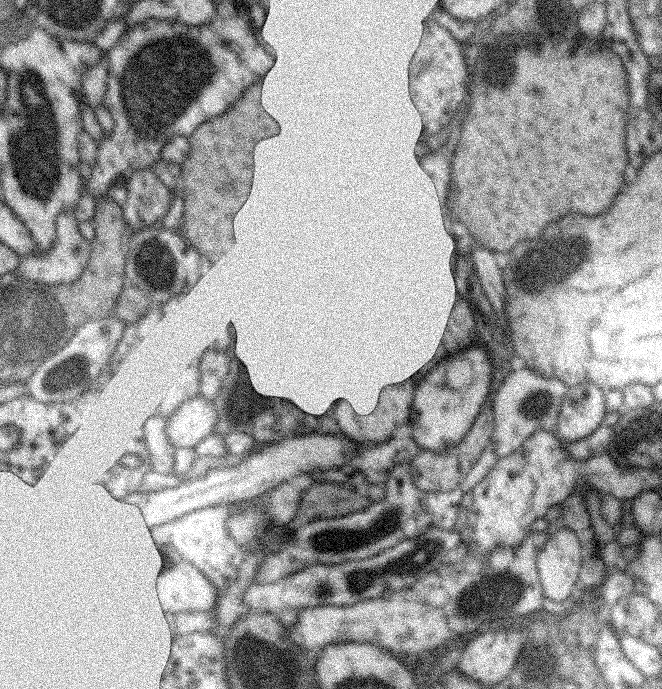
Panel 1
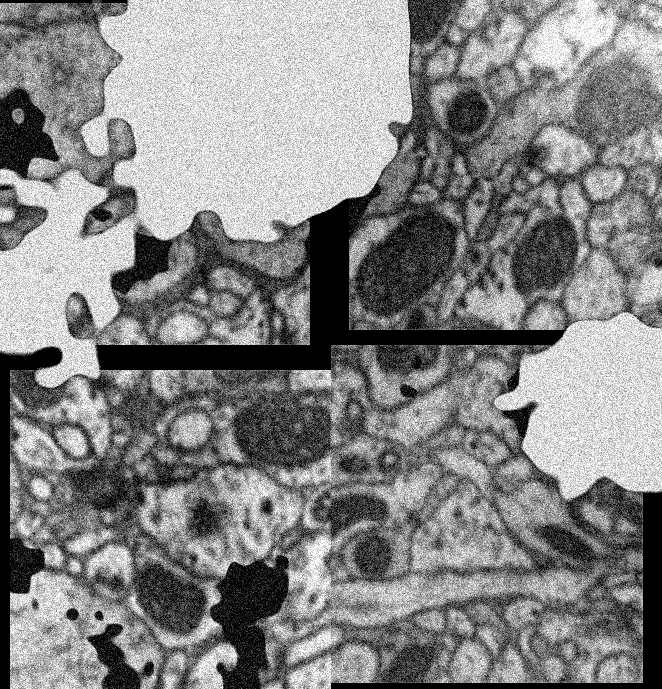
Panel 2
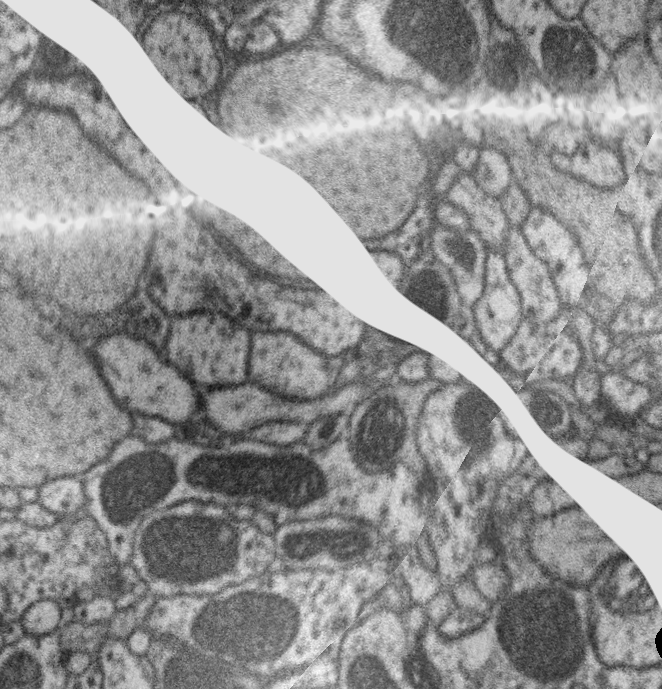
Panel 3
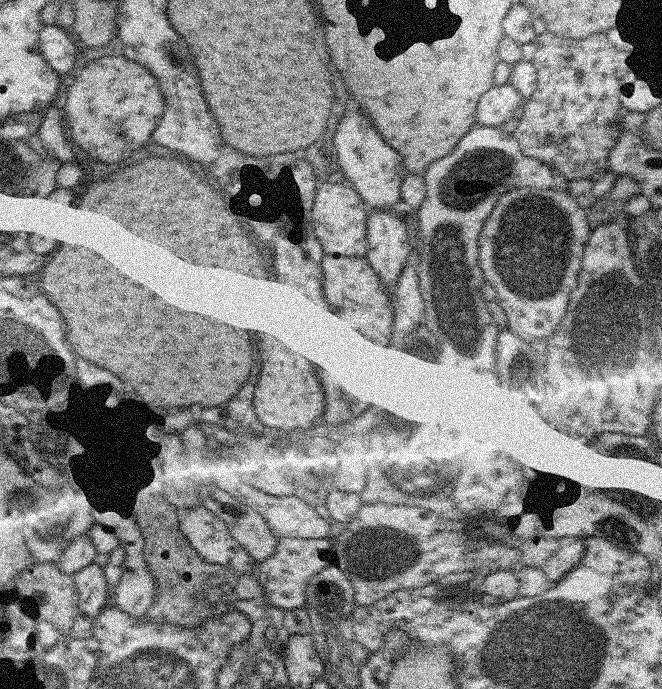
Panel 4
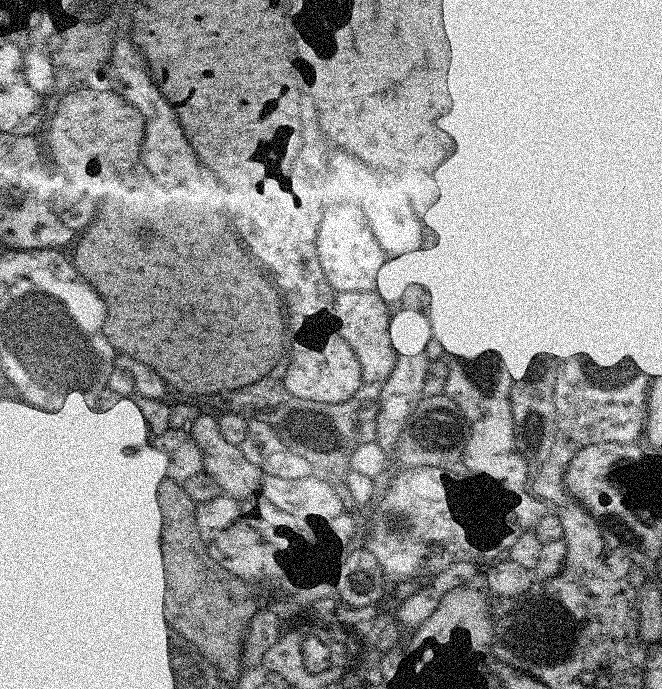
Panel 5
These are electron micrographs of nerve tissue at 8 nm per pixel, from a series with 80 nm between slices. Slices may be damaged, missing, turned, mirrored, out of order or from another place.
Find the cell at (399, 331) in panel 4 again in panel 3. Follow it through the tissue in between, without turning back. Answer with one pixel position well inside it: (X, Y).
(289, 434)

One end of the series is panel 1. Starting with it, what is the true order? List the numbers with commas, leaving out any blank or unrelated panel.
1, 2, 5, 3, 4

